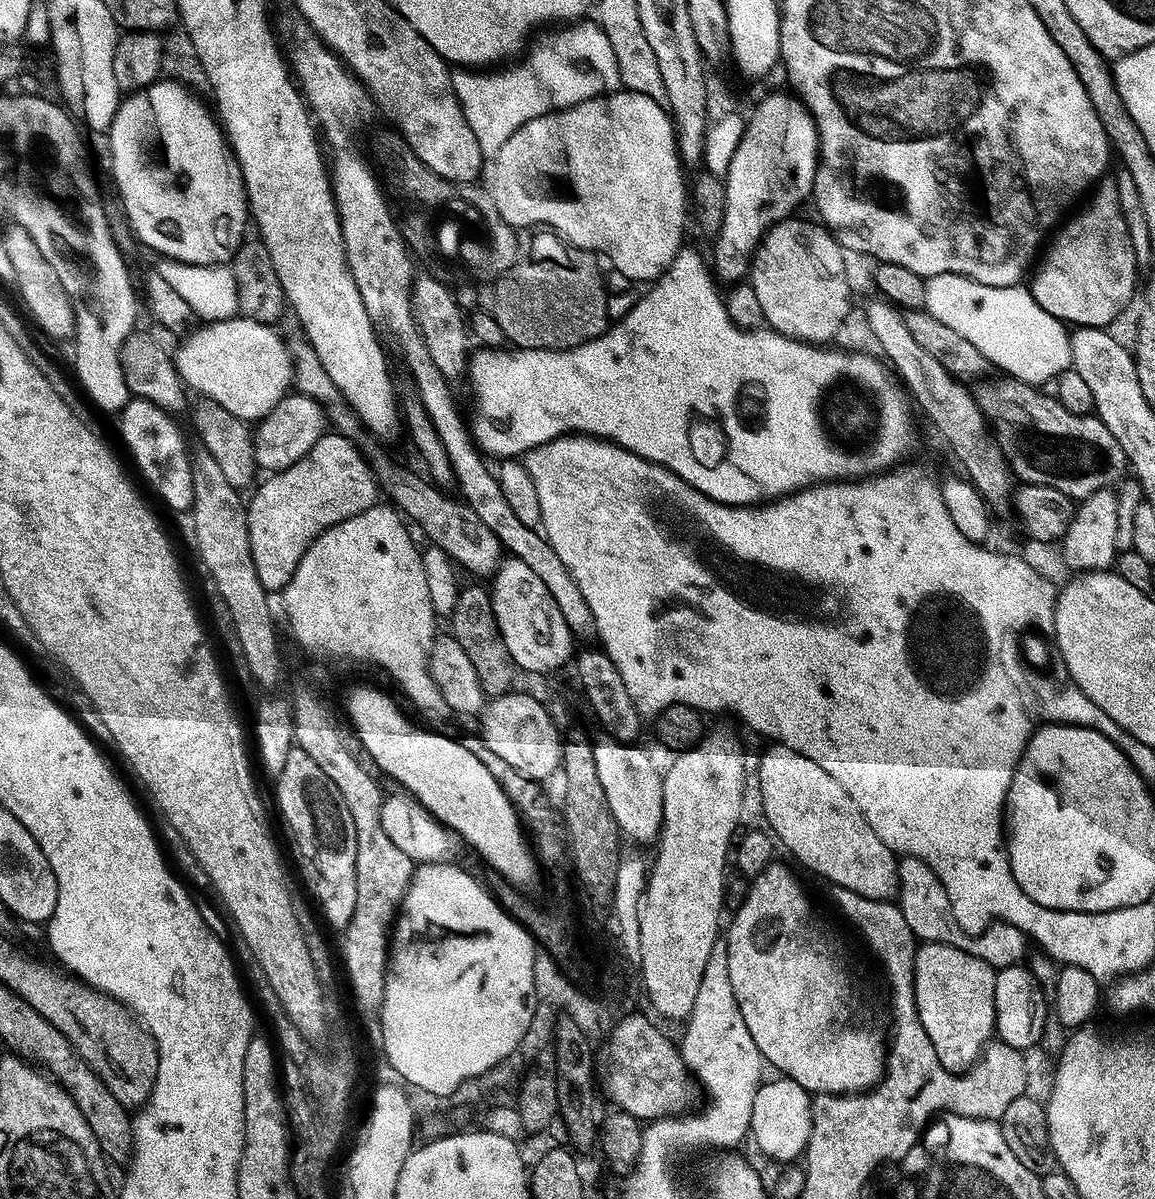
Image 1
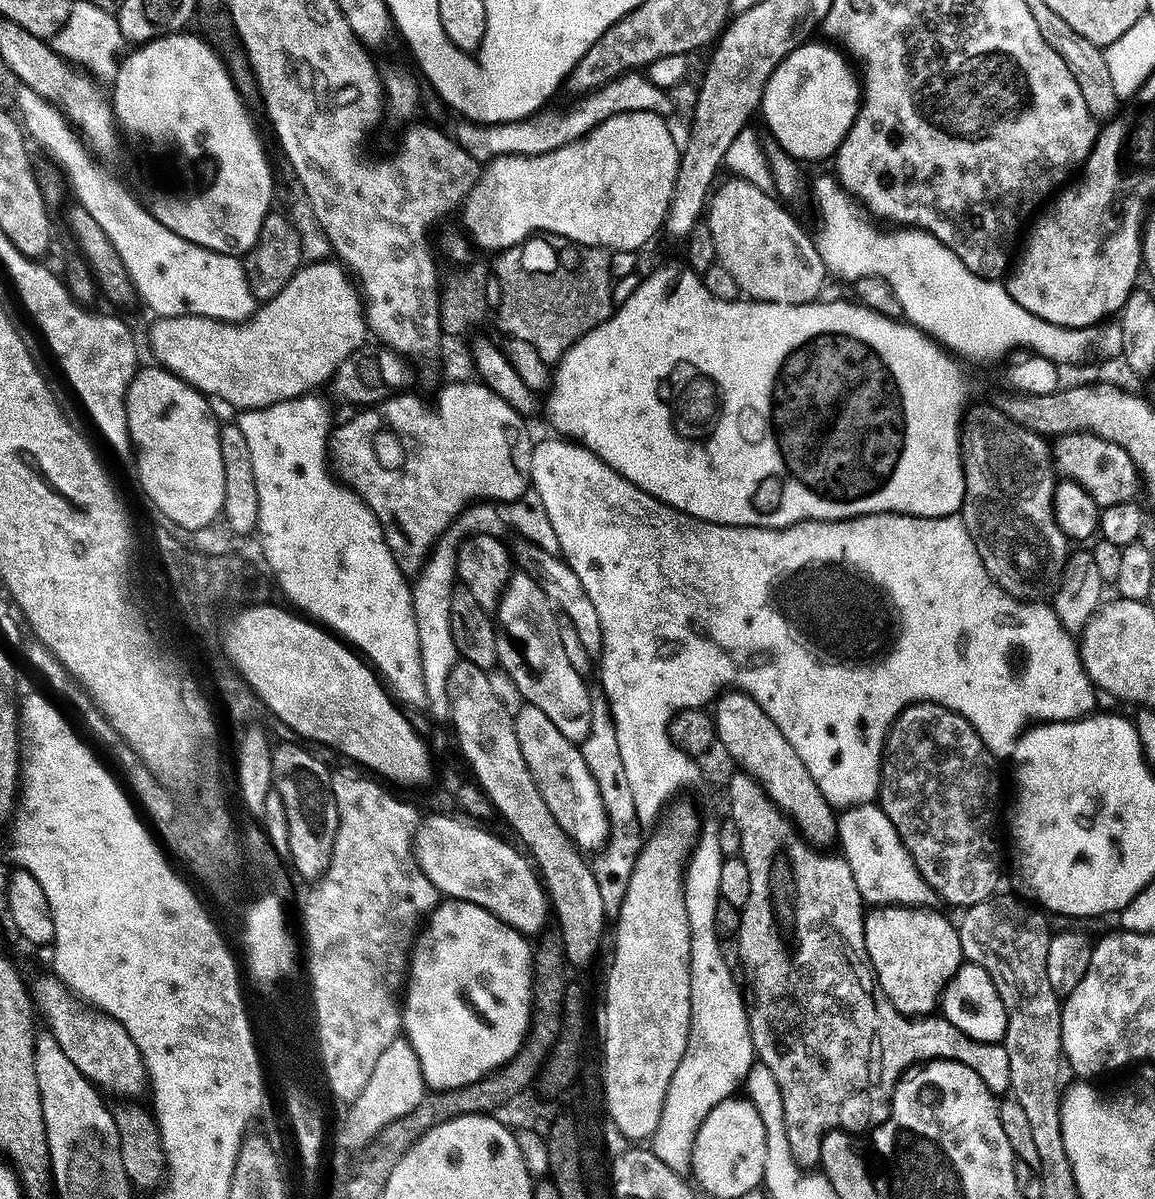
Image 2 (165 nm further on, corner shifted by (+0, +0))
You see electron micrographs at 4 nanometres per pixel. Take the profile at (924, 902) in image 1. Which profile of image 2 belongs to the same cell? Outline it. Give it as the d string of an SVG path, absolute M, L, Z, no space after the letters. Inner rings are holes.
M879 803L854 804L845 808L836 817L836 840L840 844L839 851L844 861L850 866L850 874L858 886L858 894L868 906L899 906L901 908L927 908L937 903L938 897L926 881L924 875L916 868L912 855L900 840L900 835L886 814L881 810Z

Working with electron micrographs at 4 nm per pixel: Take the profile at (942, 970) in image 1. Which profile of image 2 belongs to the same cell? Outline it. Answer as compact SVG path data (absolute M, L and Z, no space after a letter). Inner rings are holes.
M876 906L864 917L864 945L879 991L904 1016L924 1018L935 1013L941 993L960 966L965 963L960 929L940 912L927 908L901 908L899 906Z

